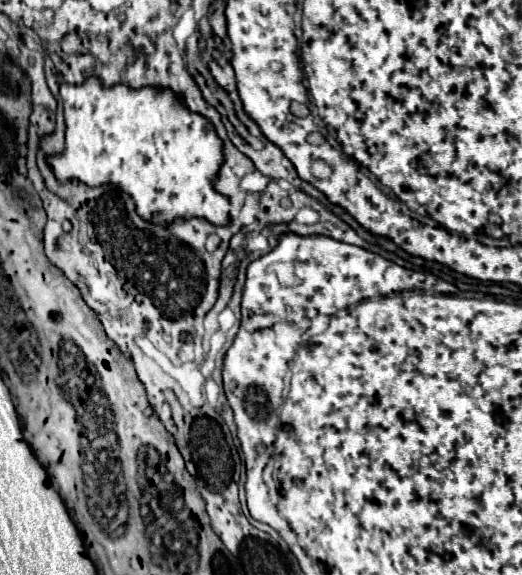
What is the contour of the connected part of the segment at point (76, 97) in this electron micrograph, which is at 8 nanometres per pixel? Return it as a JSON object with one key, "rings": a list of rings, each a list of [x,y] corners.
{"rings":[[[88,78],[82,86],[62,84],[60,96],[66,118],[66,150],[64,154],[50,158],[50,166],[60,182],[78,178],[88,186],[100,186],[106,182],[118,184],[134,198],[138,214],[152,222],[166,224],[174,218],[200,216],[216,226],[228,224],[230,202],[212,186],[214,174],[218,174],[222,164],[222,140],[204,116],[186,110],[170,90],[132,90],[124,84],[104,88],[98,78]]]}

